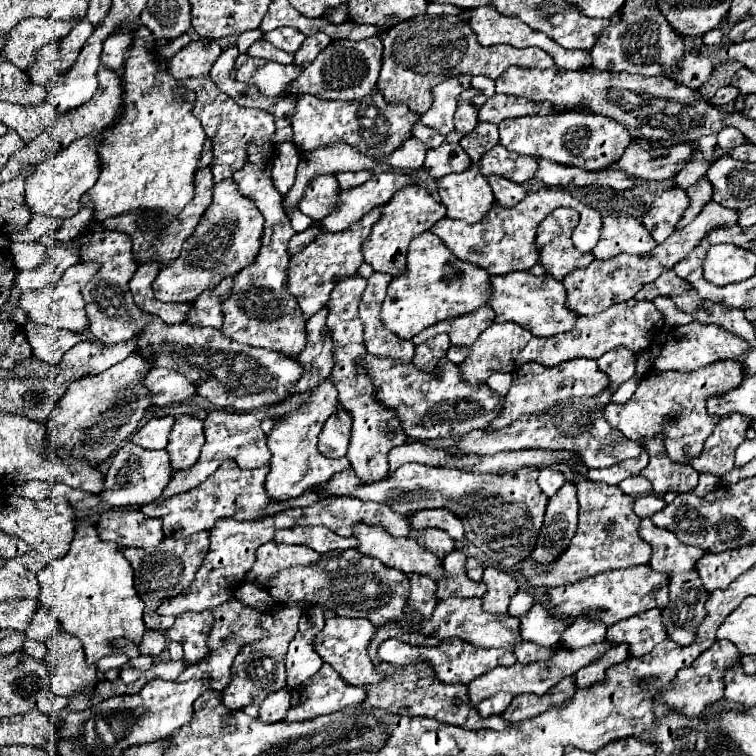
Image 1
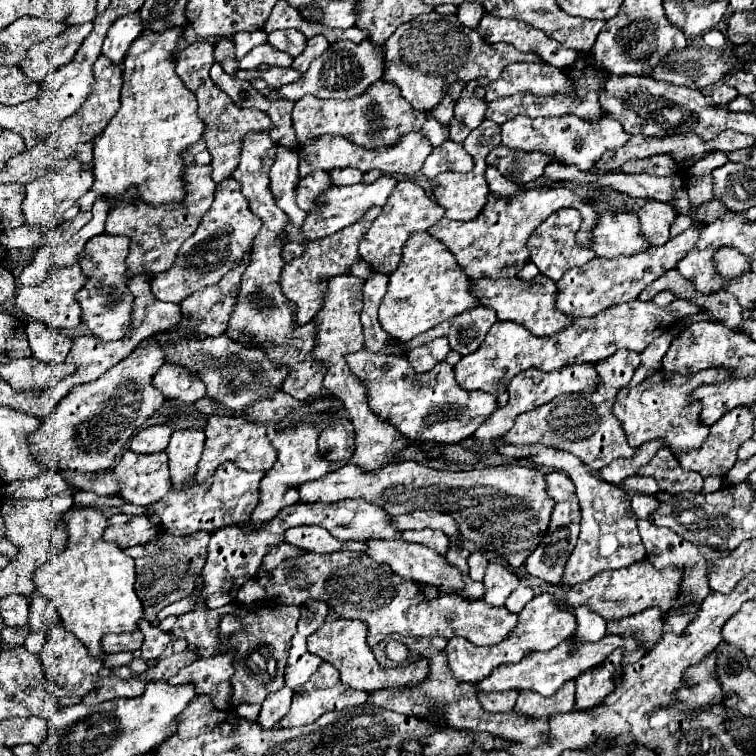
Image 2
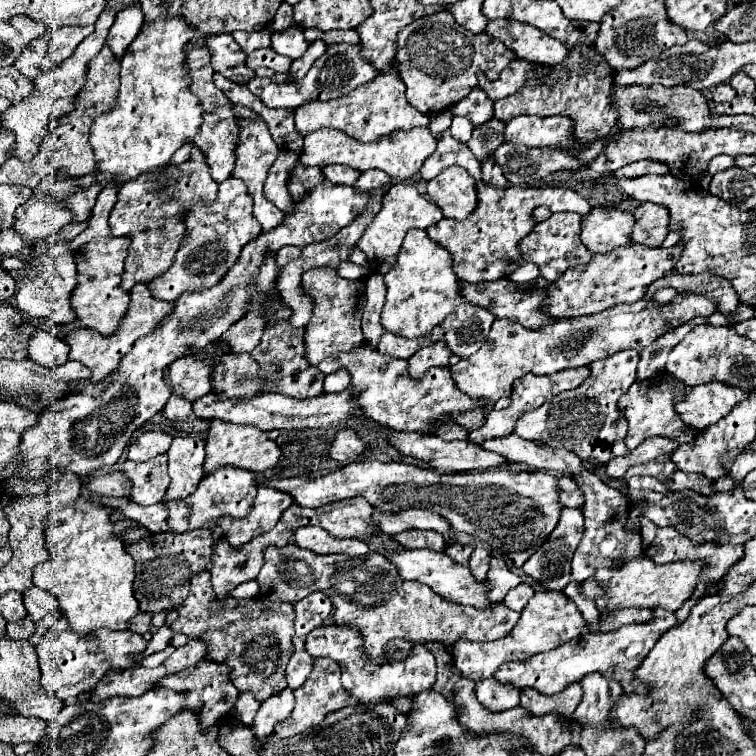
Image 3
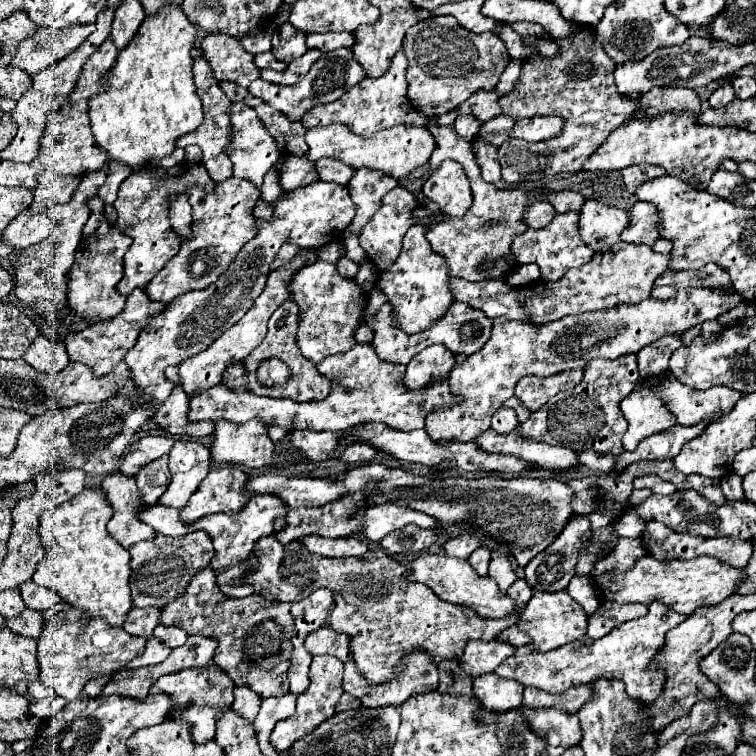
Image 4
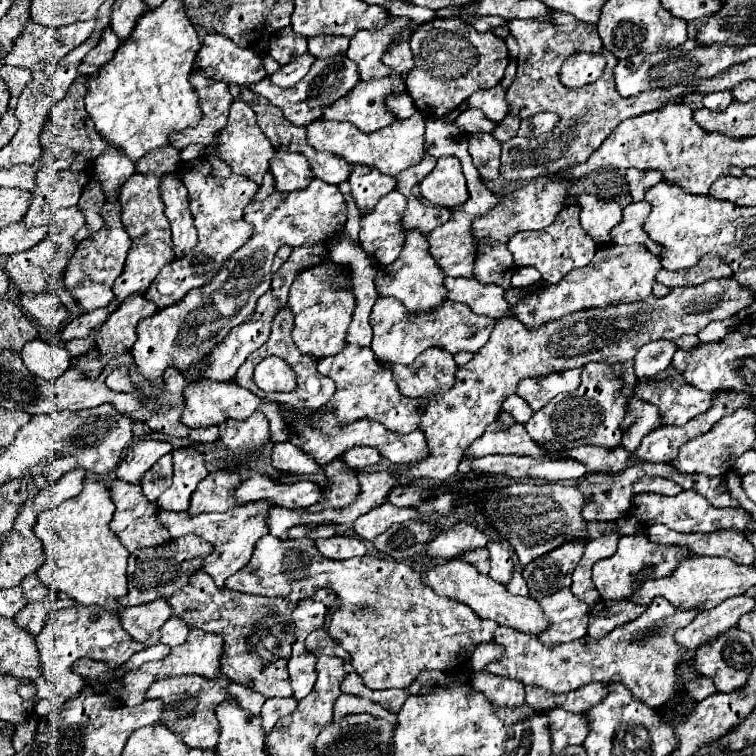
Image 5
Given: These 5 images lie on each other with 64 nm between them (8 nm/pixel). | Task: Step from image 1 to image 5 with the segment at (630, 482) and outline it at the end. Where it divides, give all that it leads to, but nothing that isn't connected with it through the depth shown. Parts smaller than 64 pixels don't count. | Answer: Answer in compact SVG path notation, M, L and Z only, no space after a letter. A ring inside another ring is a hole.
M644 476L640 480L634 482L634 492L656 492L656 494L668 494L668 496L676 496L682 488L678 488L678 484L674 484L672 480L660 478L660 476Z

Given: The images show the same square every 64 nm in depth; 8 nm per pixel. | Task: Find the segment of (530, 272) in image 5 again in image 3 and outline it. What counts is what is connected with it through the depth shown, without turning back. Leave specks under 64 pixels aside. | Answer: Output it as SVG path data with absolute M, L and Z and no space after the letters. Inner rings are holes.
M526 262L510 276L510 280L514 280L514 282L530 282L536 276L538 276L538 266L532 264L532 262Z

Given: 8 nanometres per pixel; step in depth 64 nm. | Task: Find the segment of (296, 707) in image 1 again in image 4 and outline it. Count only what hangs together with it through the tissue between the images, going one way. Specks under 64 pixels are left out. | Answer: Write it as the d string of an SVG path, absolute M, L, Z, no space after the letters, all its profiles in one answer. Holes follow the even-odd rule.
M314 656L312 666L310 666L310 686L304 694L298 696L298 704L296 704L296 712L294 716L280 720L272 732L272 746L280 752L286 754L288 748L292 746L292 742L296 742L298 738L302 738L304 734L308 734L310 730L314 730L320 722L324 722L326 718L330 718L336 712L336 704L342 698L344 690L342 690L342 662L332 658L332 656Z

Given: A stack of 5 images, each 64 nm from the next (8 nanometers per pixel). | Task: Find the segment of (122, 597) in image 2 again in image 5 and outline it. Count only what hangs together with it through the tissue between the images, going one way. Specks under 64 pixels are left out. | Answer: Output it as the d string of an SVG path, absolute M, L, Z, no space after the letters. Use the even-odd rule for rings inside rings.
M84 480L84 490L78 496L66 500L58 508L40 512L34 534L42 540L46 556L36 576L42 584L56 588L80 606L100 606L102 610L118 616L120 598L128 592L128 550L122 548L108 528L112 514L114 504L110 500L108 486L96 480Z

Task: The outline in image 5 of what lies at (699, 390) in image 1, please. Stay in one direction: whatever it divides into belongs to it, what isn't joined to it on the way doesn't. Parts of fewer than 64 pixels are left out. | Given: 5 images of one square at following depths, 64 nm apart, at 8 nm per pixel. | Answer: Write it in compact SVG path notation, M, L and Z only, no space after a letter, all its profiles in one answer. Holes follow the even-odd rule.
M638 398L628 400L626 414L630 418L634 418L634 422L624 432L622 446L632 452L632 450L636 450L640 446L640 442L642 442L642 438L646 434L650 434L652 430L656 430L662 424L662 414L660 414L660 410L658 410L656 404L646 402L646 400L638 400Z

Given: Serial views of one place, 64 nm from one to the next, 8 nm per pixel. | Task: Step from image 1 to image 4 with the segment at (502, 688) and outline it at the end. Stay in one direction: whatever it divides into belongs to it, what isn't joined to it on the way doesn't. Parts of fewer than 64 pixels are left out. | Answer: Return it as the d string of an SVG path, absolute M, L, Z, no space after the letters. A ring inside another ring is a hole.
M650 604L648 614L644 618L626 622L598 640L582 636L580 640L574 640L570 644L564 644L562 648L544 654L522 648L526 646L526 638L518 632L518 628L512 626L506 630L506 634L500 636L500 640L510 640L510 644L518 646L518 654L504 660L496 674L502 678L512 678L522 686L538 688L550 694L562 694L566 688L588 684L598 678L616 678L626 684L626 692L630 698L640 702L652 702L662 690L664 676L662 672L646 672L646 666L654 658L656 650L664 644L666 632L678 626L682 620L686 620L686 616L674 612L672 608L666 608L664 604Z

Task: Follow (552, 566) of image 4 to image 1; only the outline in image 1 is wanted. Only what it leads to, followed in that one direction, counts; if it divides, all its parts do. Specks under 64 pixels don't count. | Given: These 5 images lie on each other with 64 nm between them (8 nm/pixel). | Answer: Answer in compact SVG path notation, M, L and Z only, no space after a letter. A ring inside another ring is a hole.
M566 480L564 486L548 500L544 524L540 528L536 546L534 546L534 560L550 562L554 556L562 554L562 548L574 536L578 524L578 500L576 500L576 486L574 482Z

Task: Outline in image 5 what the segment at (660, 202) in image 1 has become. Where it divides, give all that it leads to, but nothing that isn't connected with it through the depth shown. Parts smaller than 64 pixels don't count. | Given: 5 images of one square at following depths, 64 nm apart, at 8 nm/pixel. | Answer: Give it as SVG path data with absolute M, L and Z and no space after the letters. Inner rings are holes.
M634 202L622 210L622 224L614 228L612 242L616 244L644 244L650 236L644 230L646 216L650 214L650 204Z

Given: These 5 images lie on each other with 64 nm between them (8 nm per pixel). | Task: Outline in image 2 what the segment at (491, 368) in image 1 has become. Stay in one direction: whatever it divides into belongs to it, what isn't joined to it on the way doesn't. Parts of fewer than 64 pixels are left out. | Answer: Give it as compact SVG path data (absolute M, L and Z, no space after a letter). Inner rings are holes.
M682 298L674 300L668 308L658 308L652 302L632 300L626 304L610 306L608 310L602 310L592 318L576 318L570 330L560 332L558 336L534 336L516 322L496 322L488 330L480 348L468 356L462 356L462 360L454 366L456 380L466 390L484 390L498 394L496 390L498 380L510 382L518 372L532 366L544 372L552 372L568 364L604 360L606 356L614 354L620 348L642 352L654 338L658 338L670 326L674 326L676 320L696 312L698 306Z

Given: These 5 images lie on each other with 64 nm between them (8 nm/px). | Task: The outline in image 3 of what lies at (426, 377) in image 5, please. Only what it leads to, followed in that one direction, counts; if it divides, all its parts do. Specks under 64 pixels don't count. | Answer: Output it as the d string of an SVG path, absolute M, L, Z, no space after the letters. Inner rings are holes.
M436 342L430 346L424 346L418 350L410 360L408 360L408 372L414 378L420 378L428 368L432 366L448 366L450 358L450 348L446 348L444 342Z

